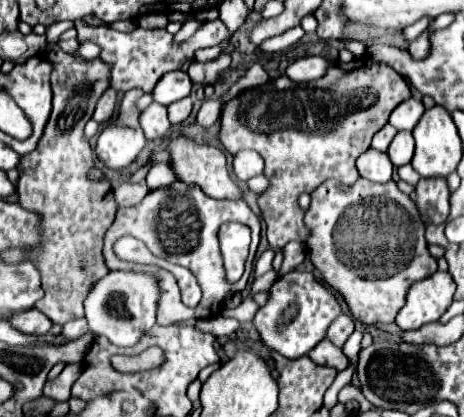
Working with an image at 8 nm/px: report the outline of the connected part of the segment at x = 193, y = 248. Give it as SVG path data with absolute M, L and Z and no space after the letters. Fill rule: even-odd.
M173 182L169 186L149 192L137 206L119 208L115 224L111 226L111 230L107 230L107 236L105 236L103 256L107 260L109 270L127 270L131 264L127 264L115 256L113 244L123 236L135 236L135 238L143 240L155 256L165 258L167 262L185 266L195 274L195 278L199 280L199 286L203 290L203 298L195 308L185 308L185 304L181 304L181 302L161 302L159 304L157 324L171 326L171 324L185 322L185 320L207 320L207 318L219 316L223 310L225 296L229 292L241 292L243 288L246 288L253 270L257 246L259 246L259 234L261 234L259 218L251 212L251 208L243 200L237 200L237 202L215 200L215 198L209 198L207 194L203 194L203 190L199 186ZM231 220L247 224L251 228L252 237L244 274L241 280L235 284L227 284L227 280L225 280L219 242L217 242L219 226L223 222L231 222Z

